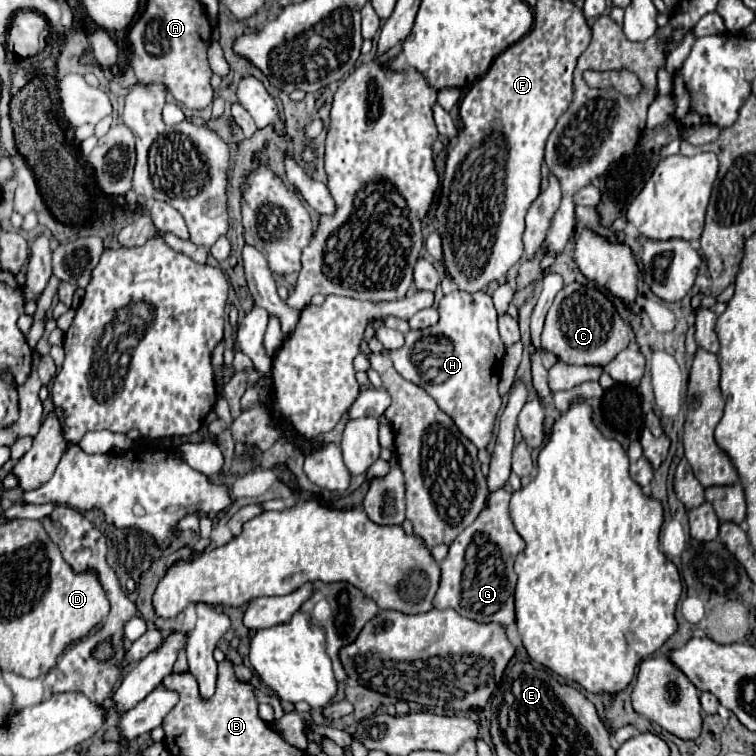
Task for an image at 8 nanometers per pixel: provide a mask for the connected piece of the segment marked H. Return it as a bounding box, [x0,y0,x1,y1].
[387,292,505,448]

